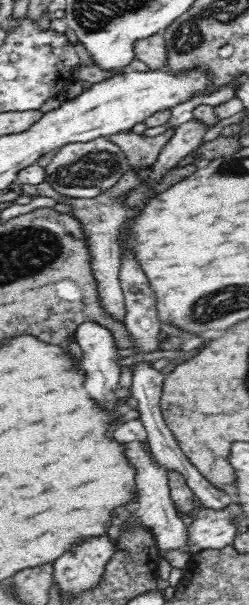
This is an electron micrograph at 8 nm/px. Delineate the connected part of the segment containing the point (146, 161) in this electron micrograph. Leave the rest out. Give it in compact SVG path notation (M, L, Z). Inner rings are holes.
M168 128L164 133L154 137L138 135L134 132L124 134L112 134L110 141L114 142L128 158L131 167L144 167L146 169L154 165L156 157L160 155L160 149L166 145L175 130Z

